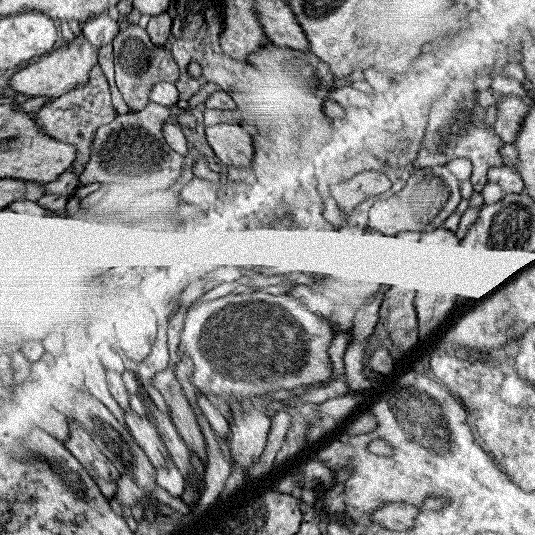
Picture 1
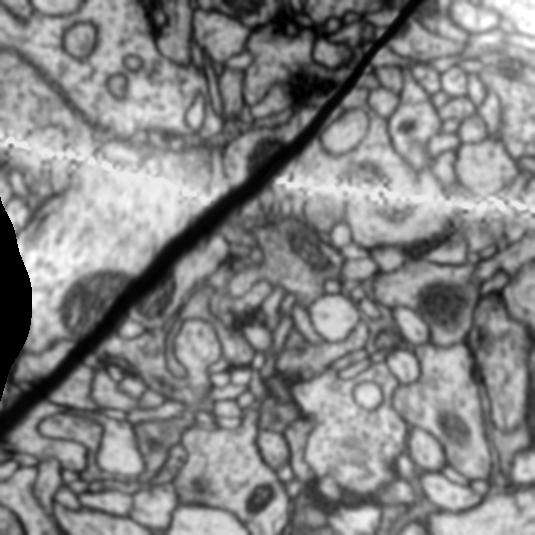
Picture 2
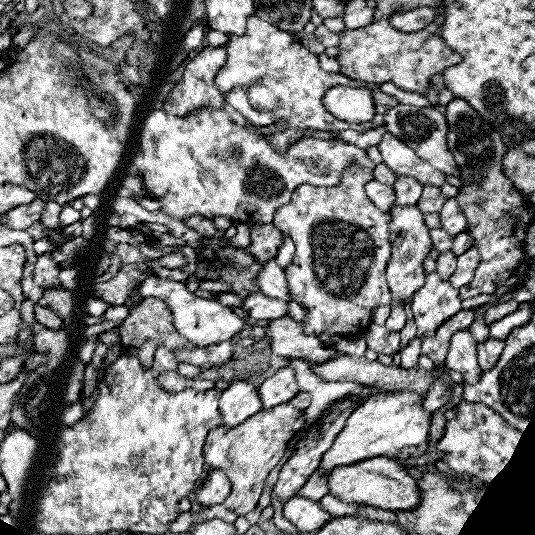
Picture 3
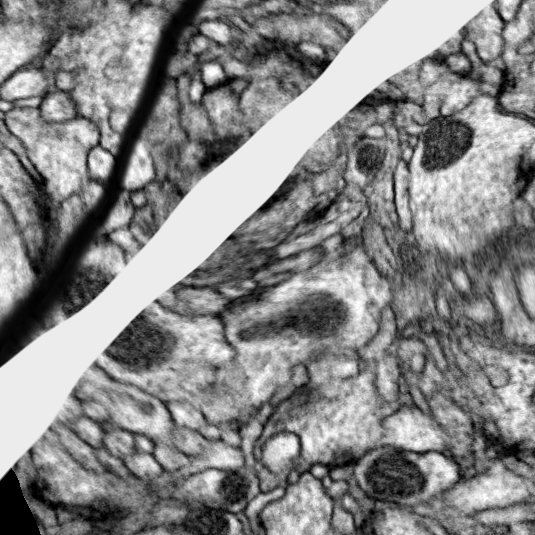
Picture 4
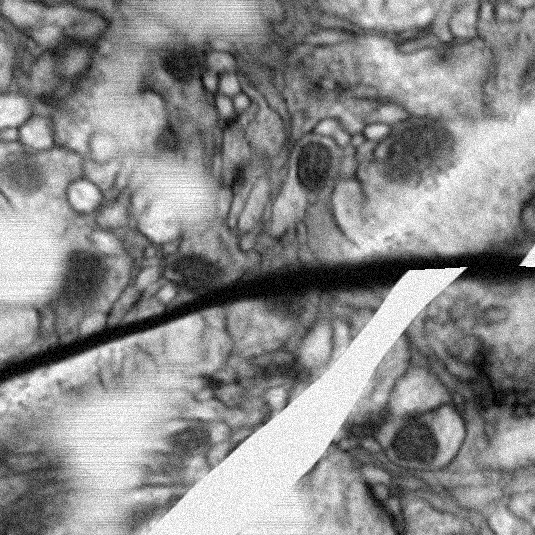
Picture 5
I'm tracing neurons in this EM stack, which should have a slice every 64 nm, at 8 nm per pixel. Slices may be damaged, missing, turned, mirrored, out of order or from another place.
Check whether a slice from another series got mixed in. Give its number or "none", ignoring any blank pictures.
none

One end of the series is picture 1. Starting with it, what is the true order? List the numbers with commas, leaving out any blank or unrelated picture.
1, 5, 2, 4, 3

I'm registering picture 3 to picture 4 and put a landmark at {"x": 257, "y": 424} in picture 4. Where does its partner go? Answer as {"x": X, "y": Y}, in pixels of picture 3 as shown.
{"x": 343, "y": 135}

